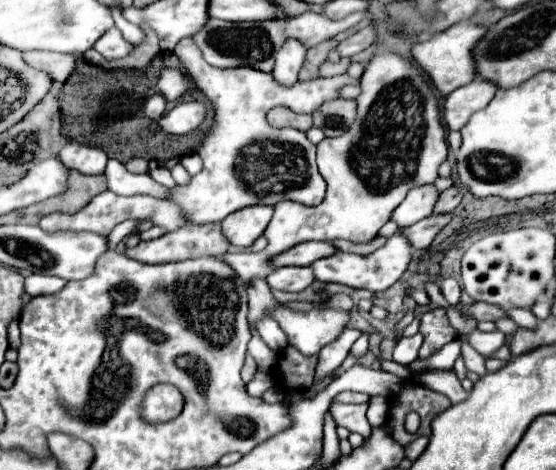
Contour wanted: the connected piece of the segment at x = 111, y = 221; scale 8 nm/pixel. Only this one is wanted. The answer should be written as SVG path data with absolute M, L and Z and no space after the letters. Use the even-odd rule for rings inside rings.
M110 190L96 194L82 210L74 212L74 214L62 214L62 212L52 212L40 218L40 226L42 228L70 228L70 230L84 230L84 232L94 232L94 234L104 234L108 236L110 230L124 222L124 220L150 220L152 224L164 226L166 230L176 230L180 226L184 226L184 220L180 216L178 210L172 208L170 202L166 200L158 200L152 196L118 196Z

